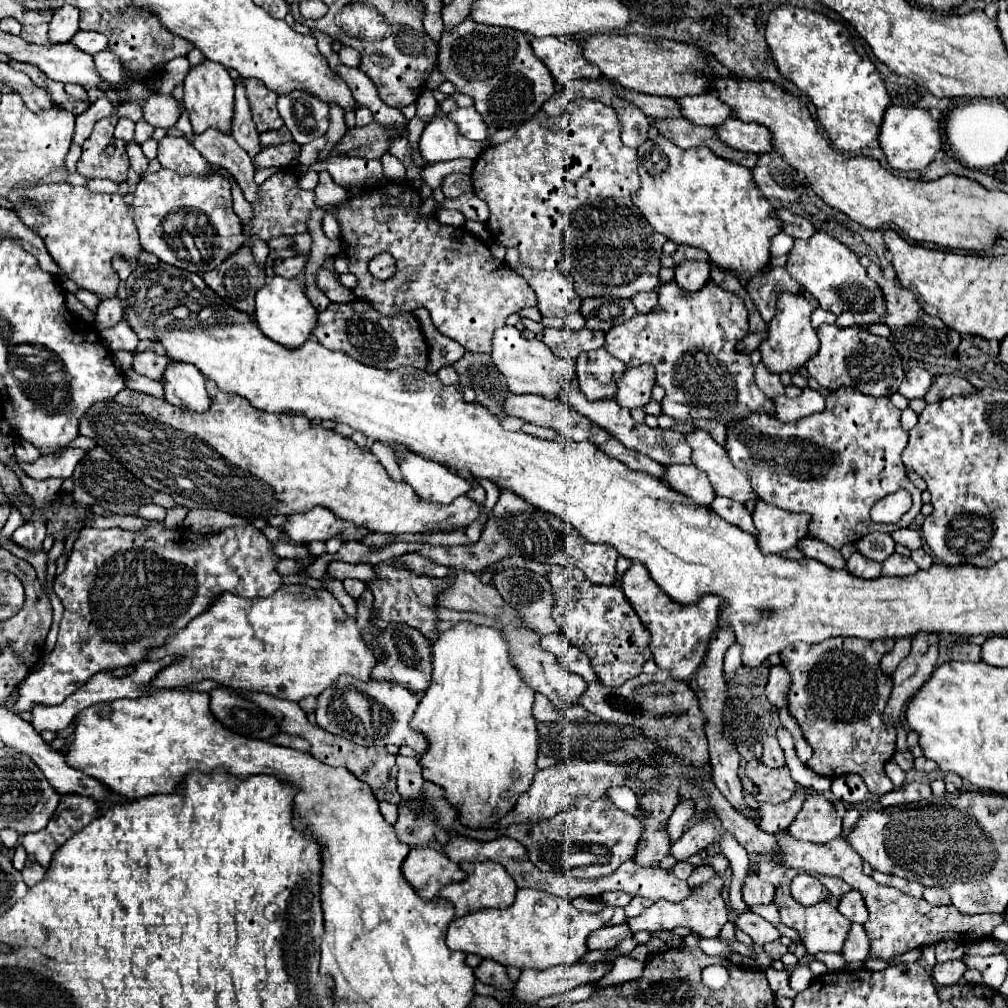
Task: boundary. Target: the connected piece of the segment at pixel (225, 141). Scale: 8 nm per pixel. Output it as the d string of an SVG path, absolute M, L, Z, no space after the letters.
M208 129L202 135L194 135L192 145L202 157L206 157L210 165L224 167L234 175L248 203L256 199L260 187L254 183L256 169L252 165L252 159L248 159L248 153L240 145L236 145L230 135L218 133L216 129Z

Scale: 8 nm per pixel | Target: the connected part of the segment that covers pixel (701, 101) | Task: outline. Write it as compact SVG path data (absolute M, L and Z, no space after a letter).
M700 93L692 97L682 97L678 101L682 117L696 123L696 125L706 125L706 127L718 127L732 115L732 109L718 99L714 93Z

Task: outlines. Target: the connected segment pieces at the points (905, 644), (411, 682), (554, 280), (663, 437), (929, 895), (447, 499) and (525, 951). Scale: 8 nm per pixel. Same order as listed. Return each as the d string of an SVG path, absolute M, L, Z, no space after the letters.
M904 637L904 639L896 639L894 647L882 657L882 671L886 675L892 675L898 667L898 663L910 653L910 639Z
M392 625L386 631L378 629L378 645L386 651L386 661L378 663L370 677L372 679L380 679L380 681L394 681L404 685L408 691L412 693L422 693L430 687L430 647L428 647L428 639L424 639L420 635L420 631L412 629L412 627L404 627L404 625Z
M526 265L516 267L516 271L528 281L538 299L538 309L542 317L566 317L578 313L582 299L578 297L574 283L568 281L560 271L534 271Z
M570 385L566 389L566 395L562 397L566 403L570 403L572 407L576 407L576 411L580 411L580 415L592 419L596 425L604 427L606 431L612 431L612 435L616 435L616 439L620 443L624 443L628 449L634 449L634 451L640 451L644 455L648 455L650 459L654 459L656 463L660 465L692 465L692 447L686 443L684 435L676 429L650 429L648 425L640 425L636 423L628 411L624 411L614 399L608 399L608 401L588 401L586 395L582 391L578 391L574 385Z
M926 887L924 889L924 899L932 905L948 905L950 897L942 887Z
M406 455L400 461L400 471L408 485L414 487L416 495L436 503L452 503L456 497L466 495L474 485L458 477L452 469L432 463L420 455Z
M518 889L514 905L508 909L484 909L454 919L448 927L446 941L450 949L492 959L504 967L548 969L554 965L574 965L588 953L588 935L594 929L606 927L612 913L612 905L606 905L598 913L586 913L574 909L566 899L544 895L536 889Z

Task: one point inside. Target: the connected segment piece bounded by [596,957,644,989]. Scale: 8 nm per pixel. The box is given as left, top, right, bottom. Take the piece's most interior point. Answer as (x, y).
(625, 969)

